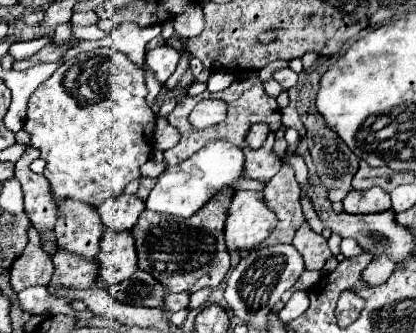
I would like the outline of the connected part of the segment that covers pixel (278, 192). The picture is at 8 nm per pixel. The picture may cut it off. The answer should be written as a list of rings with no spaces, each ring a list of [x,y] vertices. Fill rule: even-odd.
[[[282,165],[280,173],[264,189],[266,205],[278,215],[280,221],[280,243],[292,243],[292,237],[304,221],[300,207],[300,185],[290,165]]]

